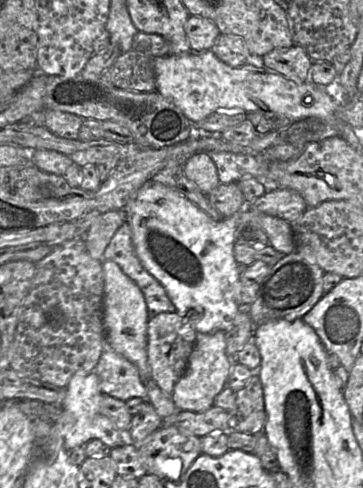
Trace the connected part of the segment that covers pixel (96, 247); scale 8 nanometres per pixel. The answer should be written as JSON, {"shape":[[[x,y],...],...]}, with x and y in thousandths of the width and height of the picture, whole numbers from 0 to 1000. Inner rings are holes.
{"shape":[[[339,428],[278,436],[231,484],[245,523],[259,531],[281,533],[306,488],[344,457],[350,443]]]}

